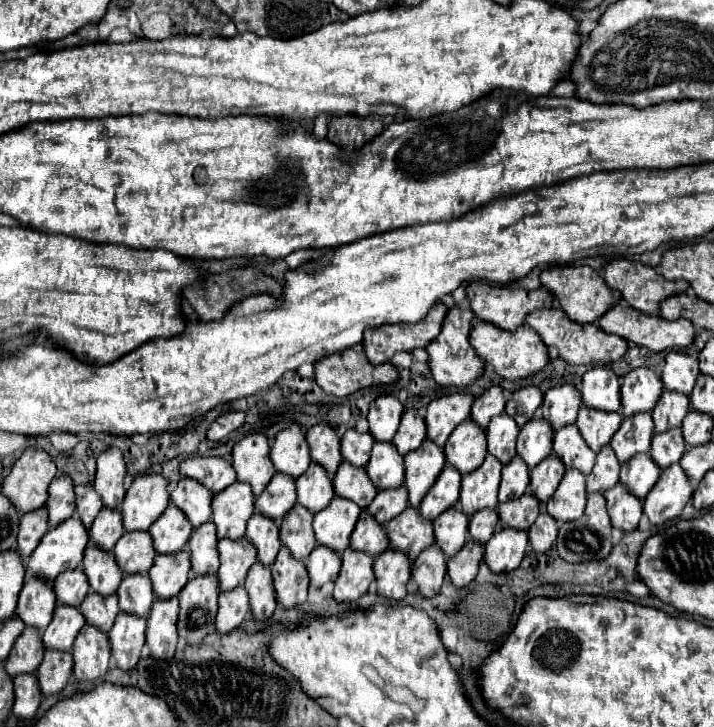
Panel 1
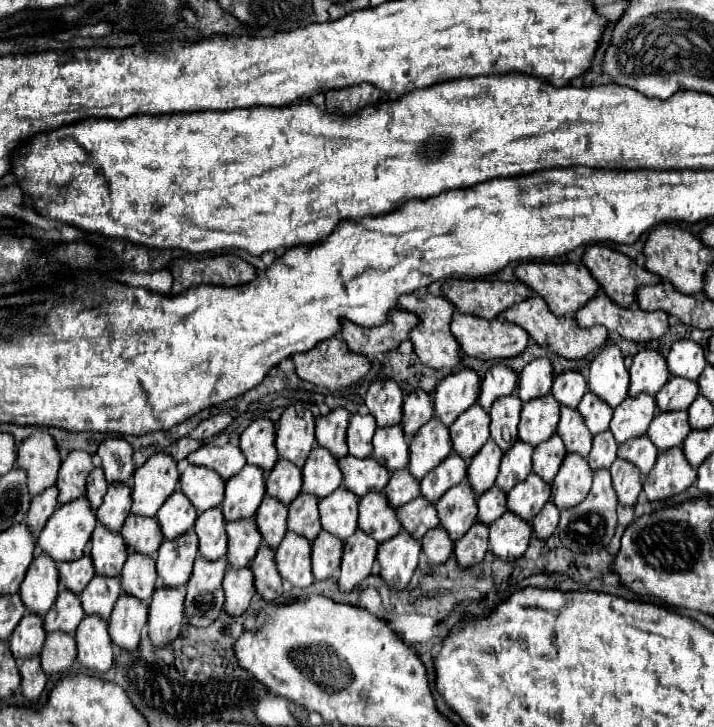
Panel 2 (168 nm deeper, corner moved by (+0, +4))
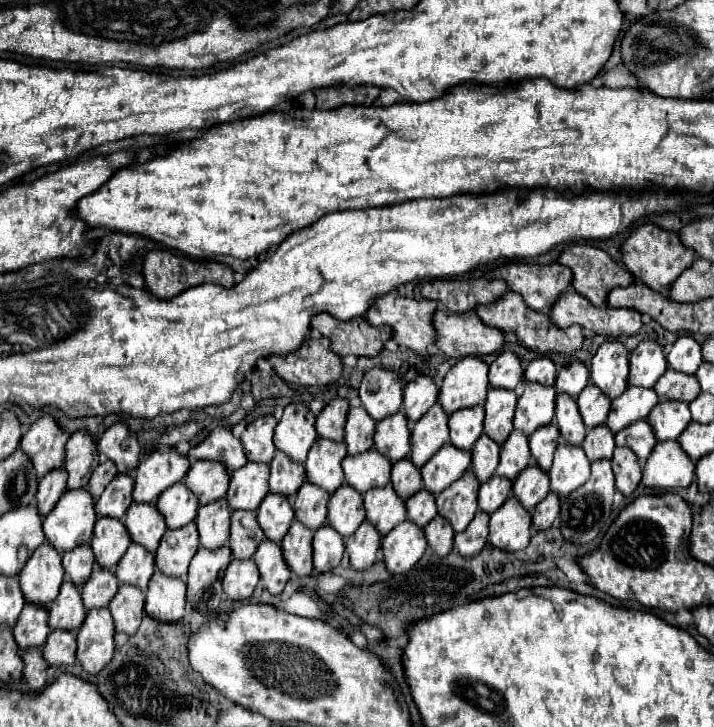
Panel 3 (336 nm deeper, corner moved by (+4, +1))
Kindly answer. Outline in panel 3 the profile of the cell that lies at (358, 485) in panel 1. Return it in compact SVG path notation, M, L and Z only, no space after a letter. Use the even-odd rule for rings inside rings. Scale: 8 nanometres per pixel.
M370 450L358 456L346 456L342 468L346 474L346 482L360 494L364 494L370 488L386 486L390 482L392 464L378 450Z

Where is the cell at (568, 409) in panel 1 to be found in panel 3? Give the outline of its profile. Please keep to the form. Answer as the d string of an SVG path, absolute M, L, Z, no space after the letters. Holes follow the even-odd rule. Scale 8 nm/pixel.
M574 360L558 372L556 388L558 388L558 392L564 392L564 394L570 394L572 398L576 398L588 384L588 380L590 380L590 370L586 368L586 364Z

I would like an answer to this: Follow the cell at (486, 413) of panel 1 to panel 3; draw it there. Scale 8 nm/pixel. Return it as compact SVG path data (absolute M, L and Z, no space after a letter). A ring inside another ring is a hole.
M510 350L502 352L502 354L490 364L490 374L488 374L488 378L490 378L490 384L492 384L494 388L514 390L514 388L520 384L520 380L524 378L524 368L522 368L520 358L518 358L514 352L510 352Z

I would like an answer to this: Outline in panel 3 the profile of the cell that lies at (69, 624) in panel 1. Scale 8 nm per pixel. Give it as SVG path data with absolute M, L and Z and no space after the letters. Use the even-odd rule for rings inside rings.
M64 580L58 598L50 604L50 628L52 630L72 630L76 632L86 616L82 596L70 580Z

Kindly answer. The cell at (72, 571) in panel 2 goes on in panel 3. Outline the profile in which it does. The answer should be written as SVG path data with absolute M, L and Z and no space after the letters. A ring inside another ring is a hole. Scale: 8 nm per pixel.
M82 544L80 548L74 548L70 552L64 554L64 570L66 576L78 586L82 588L86 584L86 580L90 578L94 568L94 554L90 544Z

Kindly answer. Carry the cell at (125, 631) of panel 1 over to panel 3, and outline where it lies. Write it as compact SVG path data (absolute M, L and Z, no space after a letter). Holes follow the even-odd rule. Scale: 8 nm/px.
M124 584L118 588L118 592L112 598L108 608L114 616L116 630L134 634L140 626L142 616L144 616L144 594L140 592L140 588Z

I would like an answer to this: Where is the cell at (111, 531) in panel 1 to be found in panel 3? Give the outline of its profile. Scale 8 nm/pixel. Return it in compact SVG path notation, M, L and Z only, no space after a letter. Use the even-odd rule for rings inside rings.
M118 474L104 490L100 500L96 502L96 514L98 516L112 516L122 518L132 504L132 488L134 480L126 474Z

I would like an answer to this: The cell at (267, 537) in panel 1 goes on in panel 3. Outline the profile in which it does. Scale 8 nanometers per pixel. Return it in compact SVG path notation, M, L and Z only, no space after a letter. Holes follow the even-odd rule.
M266 494L258 508L258 522L264 530L266 538L280 542L282 536L288 532L294 518L294 510L288 502L288 496L274 496Z

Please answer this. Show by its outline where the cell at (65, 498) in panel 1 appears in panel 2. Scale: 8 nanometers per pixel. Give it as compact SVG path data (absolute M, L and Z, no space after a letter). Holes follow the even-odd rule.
M72 451L62 461L56 487L58 505L66 505L86 493L86 475L94 469L92 457L86 451Z

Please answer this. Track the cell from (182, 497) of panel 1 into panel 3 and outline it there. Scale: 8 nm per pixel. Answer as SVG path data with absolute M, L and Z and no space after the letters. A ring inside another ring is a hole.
M214 460L194 462L184 478L184 484L198 496L200 504L224 498L228 482L230 482L230 472L226 472L222 464L214 464Z

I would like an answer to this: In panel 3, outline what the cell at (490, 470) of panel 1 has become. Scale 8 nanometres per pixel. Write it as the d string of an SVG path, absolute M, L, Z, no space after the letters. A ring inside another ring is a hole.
M482 434L472 448L472 470L480 482L492 478L498 460L500 460L500 446L492 438Z

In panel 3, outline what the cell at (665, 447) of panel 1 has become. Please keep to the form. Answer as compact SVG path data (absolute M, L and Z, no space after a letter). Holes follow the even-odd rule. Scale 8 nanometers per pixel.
M672 400L658 402L658 406L654 406L648 416L648 422L654 428L658 440L676 440L690 420L692 416L688 404Z

